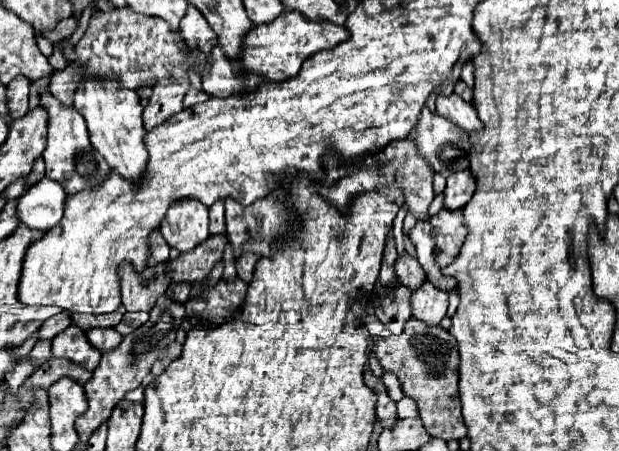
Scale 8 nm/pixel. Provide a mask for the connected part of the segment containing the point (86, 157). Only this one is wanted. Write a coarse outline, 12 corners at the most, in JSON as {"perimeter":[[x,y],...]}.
{"perimeter":[[47,89],[45,175],[67,195],[107,177],[81,113]]}

